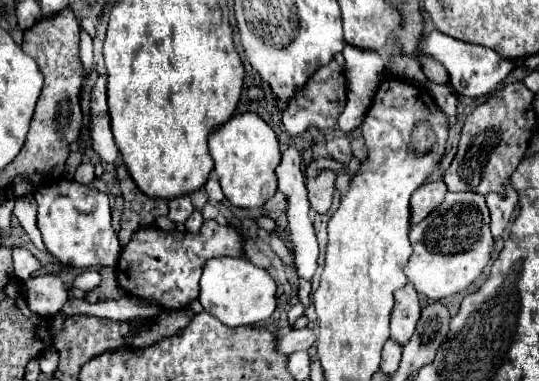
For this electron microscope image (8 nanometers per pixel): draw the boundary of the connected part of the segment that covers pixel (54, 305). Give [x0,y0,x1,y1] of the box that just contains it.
[24,274,68,318]

